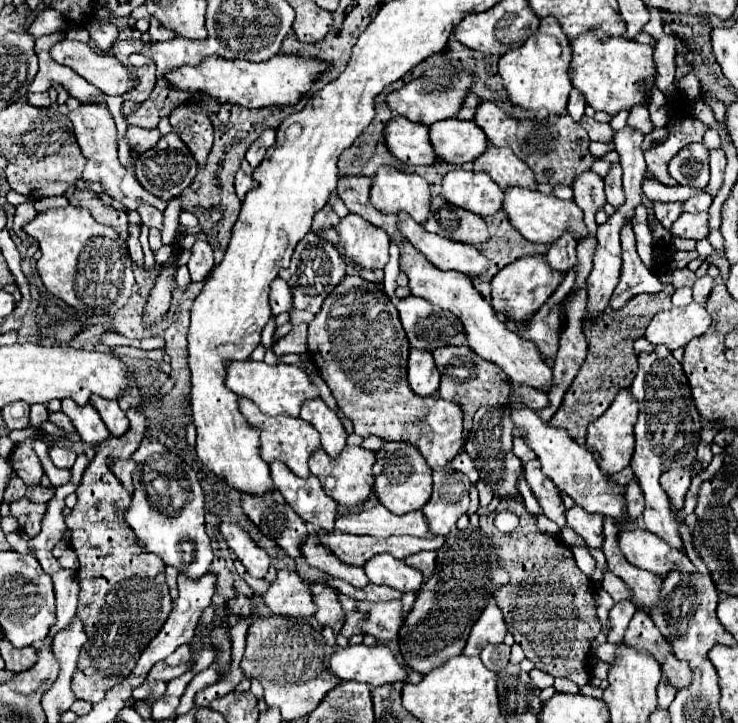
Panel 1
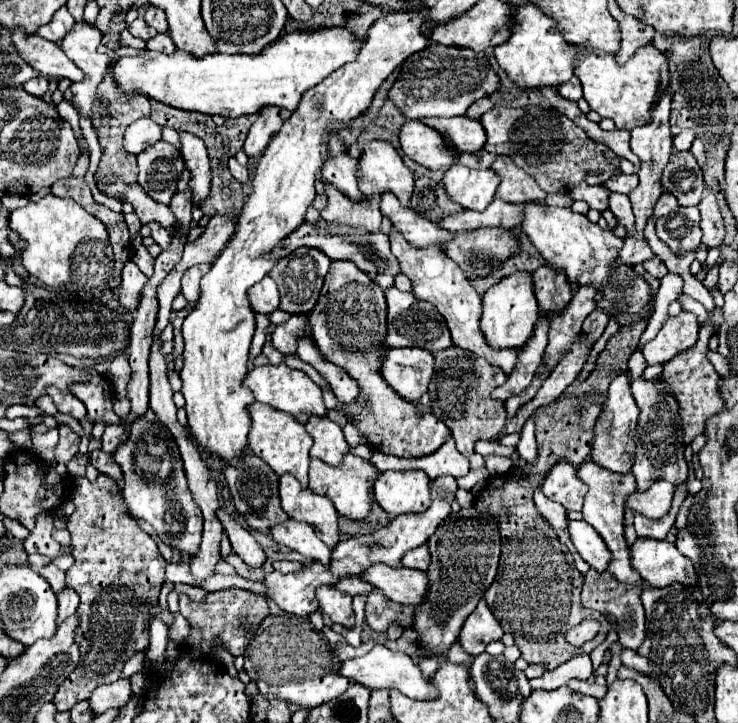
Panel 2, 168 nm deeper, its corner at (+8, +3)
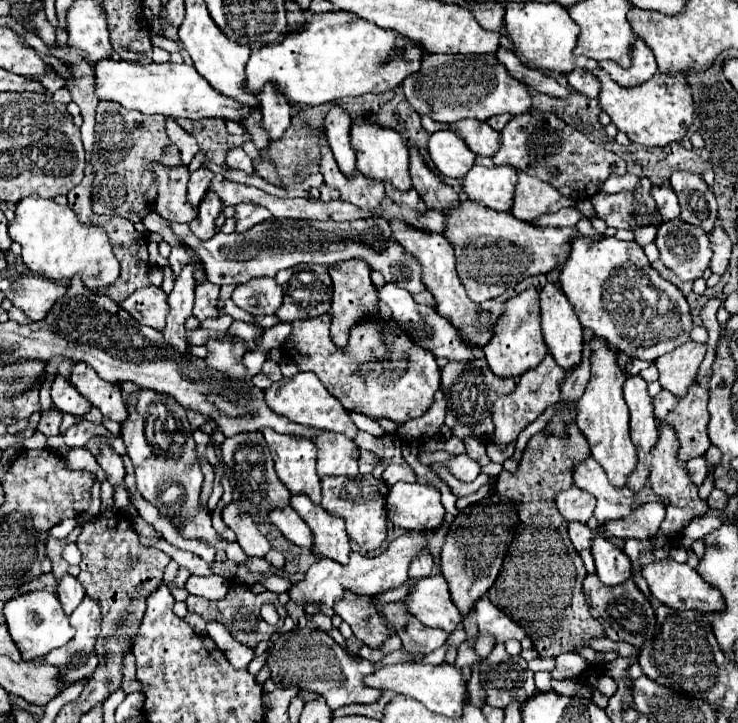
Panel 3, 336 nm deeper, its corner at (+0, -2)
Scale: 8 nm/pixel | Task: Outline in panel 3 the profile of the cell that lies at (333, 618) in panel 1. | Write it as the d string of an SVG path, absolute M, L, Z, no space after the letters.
M346 591L342 601L334 605L334 613L340 615L352 627L354 635L372 649L380 647L390 635L386 621L382 621L382 615L376 617L374 603L370 597Z

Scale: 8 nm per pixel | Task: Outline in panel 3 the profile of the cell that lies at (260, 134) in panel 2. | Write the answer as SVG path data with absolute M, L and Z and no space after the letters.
M262 89L260 105L262 105L262 129L274 143L288 129L292 109L290 105L286 105L286 101L282 101L282 97L278 97L278 93L274 93L274 89Z

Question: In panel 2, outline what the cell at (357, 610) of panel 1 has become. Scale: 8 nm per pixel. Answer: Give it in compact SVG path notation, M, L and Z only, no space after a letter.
M374 590L368 594L366 602L366 620L376 632L386 632L390 624L400 624L404 628L410 628L414 620L414 608L412 606L400 606L390 600L380 590Z

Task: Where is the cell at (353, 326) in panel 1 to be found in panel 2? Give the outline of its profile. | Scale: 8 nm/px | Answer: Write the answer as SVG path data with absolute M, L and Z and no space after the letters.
M336 260L330 264L324 288L320 292L318 304L310 312L312 336L322 354L336 366L344 368L362 388L362 398L368 398L372 410L366 412L360 402L346 404L354 414L354 426L360 428L364 438L374 450L402 456L418 458L436 452L448 438L450 430L434 414L416 414L416 404L406 402L396 392L388 388L380 376L380 364L386 346L382 344L386 336L386 298L384 290L370 280L368 274L356 268L356 264Z

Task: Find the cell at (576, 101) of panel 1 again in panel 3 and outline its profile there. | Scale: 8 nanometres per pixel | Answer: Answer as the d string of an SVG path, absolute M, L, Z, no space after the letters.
M578 69L578 71L574 71L574 73L568 73L568 75L566 75L566 81L568 81L568 85L570 85L576 93L580 93L580 95L584 95L584 97L588 97L588 99L596 99L598 93L600 93L598 79L596 79L590 71Z

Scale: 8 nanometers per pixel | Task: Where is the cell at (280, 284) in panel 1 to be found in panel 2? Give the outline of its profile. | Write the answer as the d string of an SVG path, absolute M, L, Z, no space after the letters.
M264 276L262 282L258 282L250 288L248 300L250 300L250 308L254 308L254 312L270 314L278 308L278 302L280 302L278 286L274 284L274 280L270 276Z

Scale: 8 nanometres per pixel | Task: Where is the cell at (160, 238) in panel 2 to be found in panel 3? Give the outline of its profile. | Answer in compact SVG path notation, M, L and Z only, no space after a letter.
M172 247L168 261L170 261L170 267L174 271L174 277L178 277L178 273L182 271L182 265L186 265L186 261L190 261L190 255L184 247Z

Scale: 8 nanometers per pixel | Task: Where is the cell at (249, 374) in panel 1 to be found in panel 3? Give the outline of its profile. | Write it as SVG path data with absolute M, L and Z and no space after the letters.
M298 373L294 377L272 383L272 387L268 387L264 391L264 399L266 399L266 405L274 413L278 413L294 423L314 427L314 429L328 429L328 431L344 433L350 439L354 439L354 435L358 431L356 425L350 421L348 411L340 405L340 401L336 397L332 397L328 393L328 389L322 385L322 381L314 373Z

